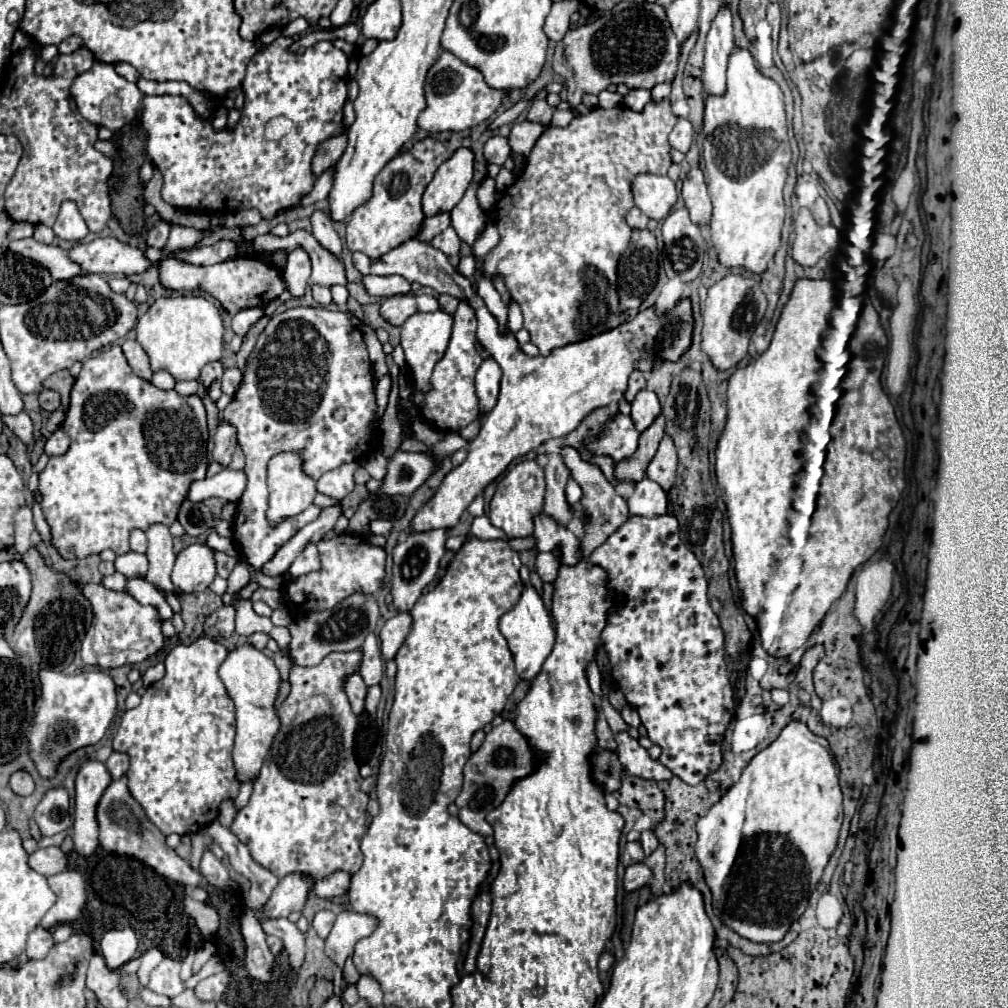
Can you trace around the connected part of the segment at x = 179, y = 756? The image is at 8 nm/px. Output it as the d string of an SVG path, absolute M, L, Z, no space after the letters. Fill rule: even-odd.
M201 637L191 645L177 645L165 659L165 677L147 687L139 707L125 711L119 731L113 737L113 749L129 755L129 793L163 835L187 835L205 829L217 819L219 803L225 799L235 799L239 793L241 783L235 779L231 759L235 737L235 705L231 703L231 697L217 675L225 657L227 647L211 637Z

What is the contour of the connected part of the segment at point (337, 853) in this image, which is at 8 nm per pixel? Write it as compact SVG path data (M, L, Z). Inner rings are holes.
M355 649L347 653L331 653L315 667L291 667L291 691L281 707L277 707L281 721L279 733L275 735L265 765L253 783L249 803L237 813L235 821L231 823L231 831L239 837L241 843L249 847L251 857L275 873L279 879L291 873L299 873L311 881L325 879L335 871L353 875L363 863L359 843L367 831L369 797L361 791L363 777L359 775L359 765L355 761L351 745L351 739L355 741L357 717L351 711L349 699L343 691L343 679L347 679L351 671L359 669L361 657L363 653Z

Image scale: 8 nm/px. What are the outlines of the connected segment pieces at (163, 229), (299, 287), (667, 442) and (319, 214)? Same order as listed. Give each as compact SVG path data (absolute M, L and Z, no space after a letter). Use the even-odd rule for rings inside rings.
M159 219L159 221L151 227L151 231L147 233L147 245L149 245L149 247L157 247L157 249L163 249L163 247L165 247L165 241L167 241L167 237L169 237L169 229L171 229L171 225L169 225L167 221Z
M297 247L295 251L289 253L287 265L283 269L283 279L287 283L287 289L295 299L301 299L305 295L309 275L311 275L309 255L301 247Z
M665 435L661 439L661 445L651 459L647 467L647 477L663 487L663 491L669 491L675 483L675 473L677 473L677 449L673 445L673 439Z
M315 211L311 215L311 227L313 227L313 237L333 255L341 253L341 239L337 235L337 231L333 229L331 219L327 217L325 211Z

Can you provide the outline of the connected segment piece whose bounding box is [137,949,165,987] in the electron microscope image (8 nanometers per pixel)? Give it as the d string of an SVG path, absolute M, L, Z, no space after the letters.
M151 949L151 951L147 951L145 955L141 955L141 965L139 965L137 977L139 977L139 983L141 983L143 987L149 983L149 973L151 973L151 969L157 967L163 957L165 957L165 955L163 955L159 949Z

